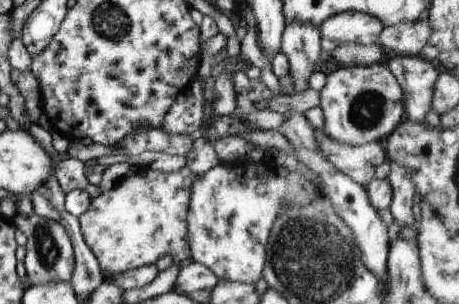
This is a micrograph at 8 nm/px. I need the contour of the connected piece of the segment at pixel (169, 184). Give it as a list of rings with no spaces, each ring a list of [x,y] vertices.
[[[188,165],[178,172],[160,172],[152,168],[143,168],[132,176],[124,176],[114,188],[92,199],[88,210],[77,219],[82,236],[88,248],[95,254],[103,272],[122,274],[126,270],[156,264],[156,260],[166,254],[172,256],[174,262],[181,262],[190,257],[188,206],[197,175]]]

